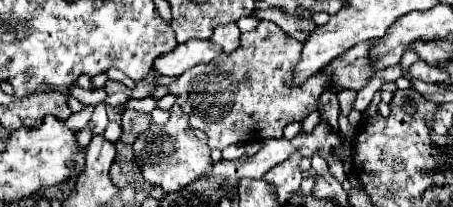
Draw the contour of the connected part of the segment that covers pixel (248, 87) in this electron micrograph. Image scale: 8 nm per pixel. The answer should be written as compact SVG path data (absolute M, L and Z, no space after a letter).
M260 20L256 30L244 32L242 42L232 54L220 54L210 64L198 64L184 72L176 82L168 86L170 94L178 96L180 108L190 114L190 126L202 130L208 136L208 146L216 150L224 150L230 144L248 142L250 136L258 138L280 138L282 130L290 122L304 120L318 104L320 94L328 88L330 74L316 74L306 80L304 86L294 86L294 66L298 64L302 52L302 42L294 40L290 34L282 32L274 22Z

